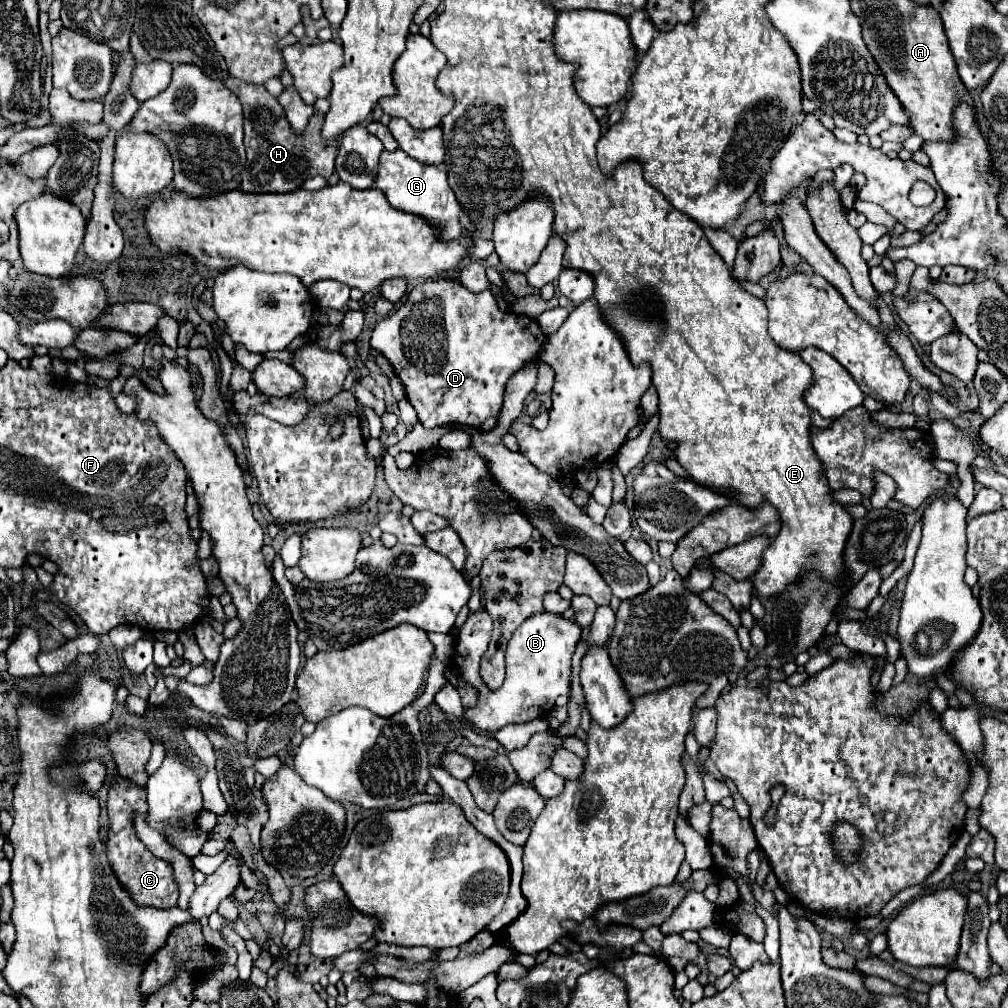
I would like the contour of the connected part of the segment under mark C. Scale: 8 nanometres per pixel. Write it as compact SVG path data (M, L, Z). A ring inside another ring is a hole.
M120 777L114 785L110 785L110 793L108 793L108 813L110 813L110 835L106 841L108 861L110 861L116 877L128 887L128 891L132 893L132 897L138 905L150 905L150 907L158 907L158 909L174 907L178 901L178 887L172 877L172 867L166 861L156 859L146 849L146 845L136 837L134 827L132 827L134 811L138 811L142 815L146 813L146 791Z

